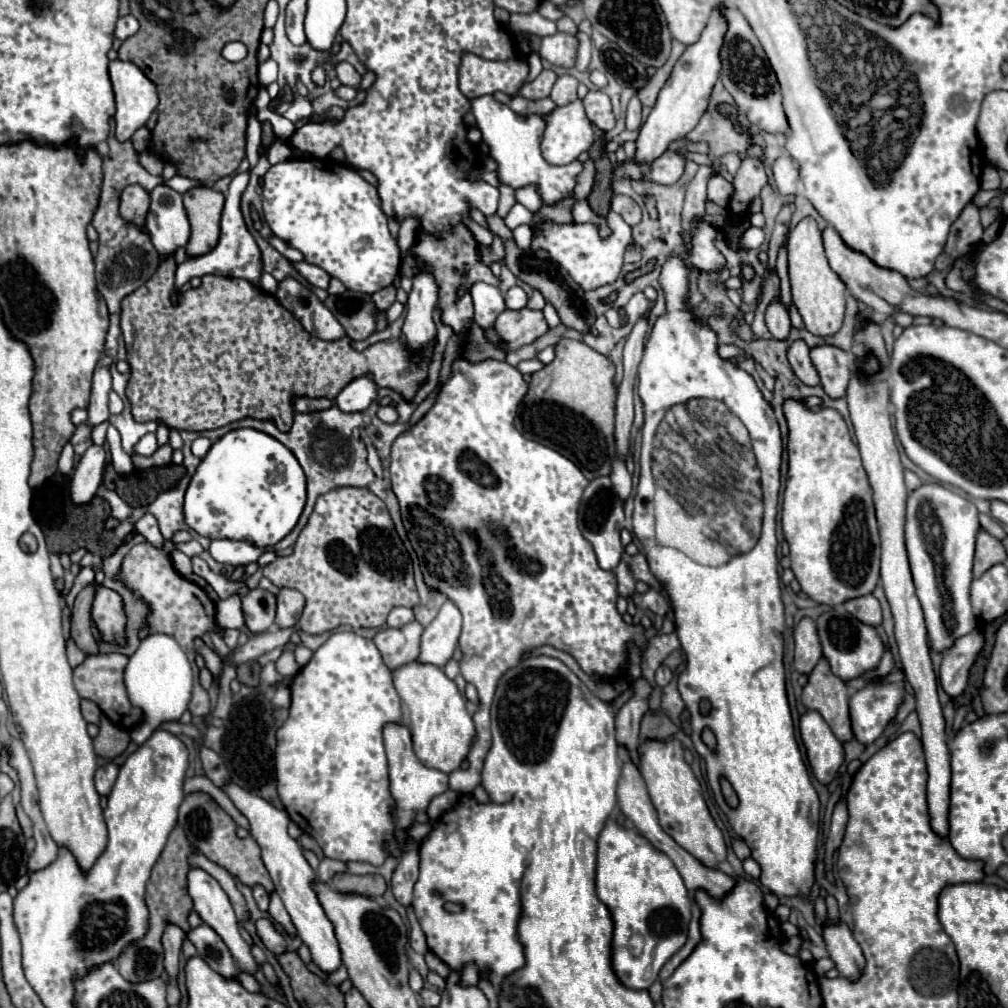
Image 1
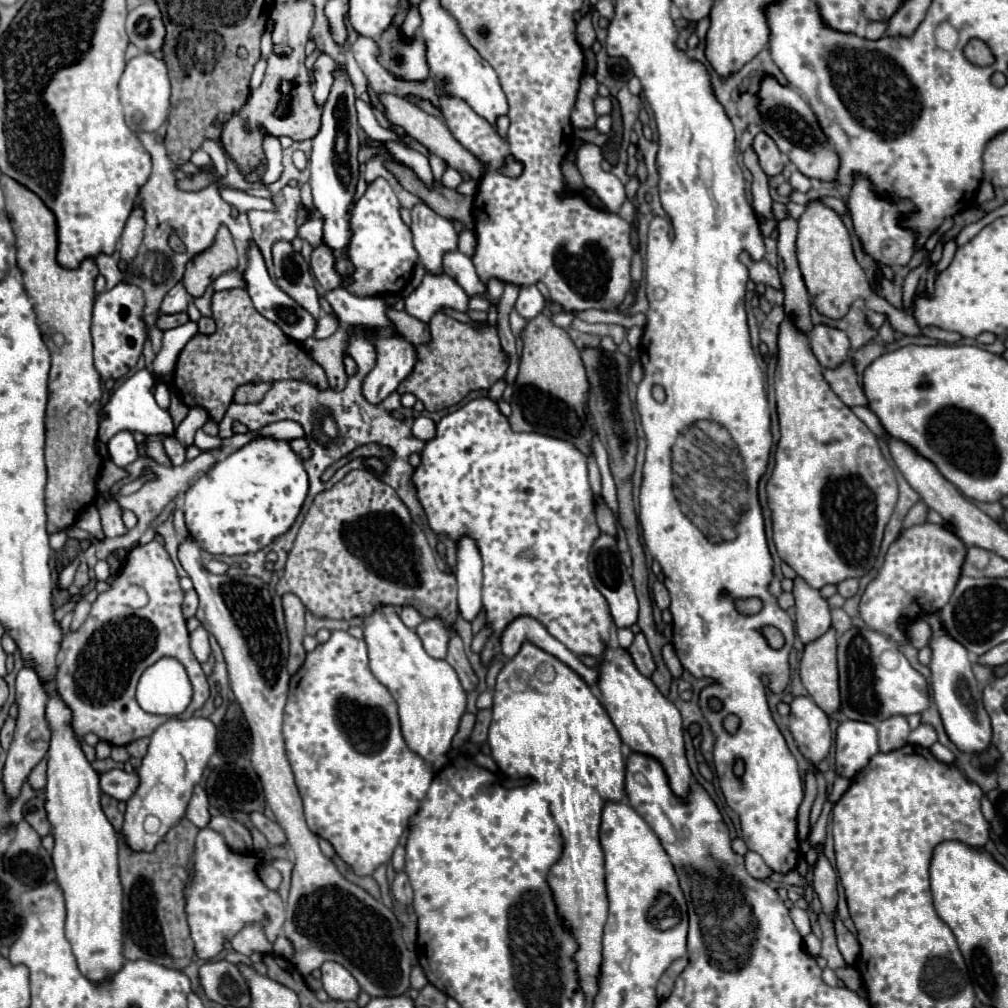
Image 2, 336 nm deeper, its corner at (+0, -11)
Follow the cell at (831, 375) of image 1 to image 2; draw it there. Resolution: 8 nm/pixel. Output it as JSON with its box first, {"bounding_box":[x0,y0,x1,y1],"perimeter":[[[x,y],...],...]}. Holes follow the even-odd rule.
{"bounding_box":[809,325,849,367],"perimeter":[[[815,325],[809,333],[811,349],[823,367],[837,367],[849,357],[849,339],[841,329]]]}

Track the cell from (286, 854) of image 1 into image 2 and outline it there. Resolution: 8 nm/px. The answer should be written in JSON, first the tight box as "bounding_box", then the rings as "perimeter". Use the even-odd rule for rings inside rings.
{"bounding_box":[321,961,361,1001],"perimeter":[[[329,961],[329,963],[323,963],[321,973],[323,973],[323,977],[321,977],[323,989],[327,991],[327,995],[331,999],[357,1001],[357,997],[361,993],[361,987],[359,987],[357,979],[345,967]]]}

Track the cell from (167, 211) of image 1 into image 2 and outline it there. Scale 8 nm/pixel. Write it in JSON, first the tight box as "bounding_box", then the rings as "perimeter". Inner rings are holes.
{"bounding_box":[161,283,189,315],"perimeter":[[[177,283],[169,295],[163,299],[161,303],[161,315],[173,315],[173,313],[183,313],[187,311],[187,303],[189,303],[189,295],[183,287],[183,283]]]}

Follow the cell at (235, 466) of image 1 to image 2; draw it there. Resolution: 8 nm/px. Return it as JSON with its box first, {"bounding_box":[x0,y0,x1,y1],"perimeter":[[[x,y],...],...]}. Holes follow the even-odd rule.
{"bounding_box":[185,437,307,555],"perimeter":[[[257,437],[243,445],[239,451],[215,463],[189,491],[185,493],[185,525],[189,535],[197,545],[213,555],[245,555],[265,549],[275,537],[283,535],[295,521],[301,511],[301,505],[307,497],[307,473],[303,469],[303,459],[291,449],[289,441],[275,441],[271,437]]]}

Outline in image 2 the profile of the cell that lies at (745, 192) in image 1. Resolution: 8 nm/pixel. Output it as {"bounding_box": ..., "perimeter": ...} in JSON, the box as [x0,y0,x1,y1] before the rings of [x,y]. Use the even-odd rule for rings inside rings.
{"bounding_box":[753,133,783,175],"perimeter":[[[759,133],[753,141],[753,147],[759,155],[759,163],[767,175],[777,175],[783,171],[783,155],[777,149],[775,141],[767,133]]]}

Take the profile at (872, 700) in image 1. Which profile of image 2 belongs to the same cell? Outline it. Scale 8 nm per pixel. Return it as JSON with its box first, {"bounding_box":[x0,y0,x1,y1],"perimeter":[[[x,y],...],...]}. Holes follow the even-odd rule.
{"bounding_box":[835,721,879,779],"perimeter":[[[843,721],[835,733],[835,771],[853,779],[879,753],[877,729],[861,721]]]}

